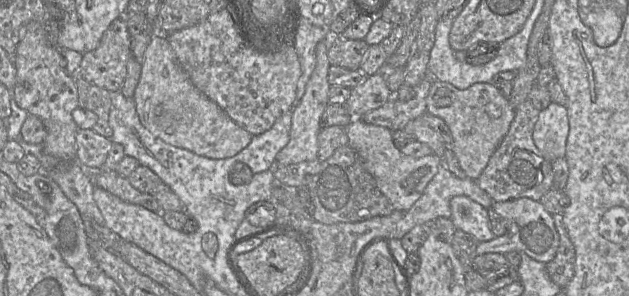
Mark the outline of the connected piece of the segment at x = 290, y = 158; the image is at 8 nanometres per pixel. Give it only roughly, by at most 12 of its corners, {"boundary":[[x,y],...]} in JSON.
{"boundary":[[329,38],[294,108],[290,139],[276,164],[318,159],[321,116],[329,104]]}

